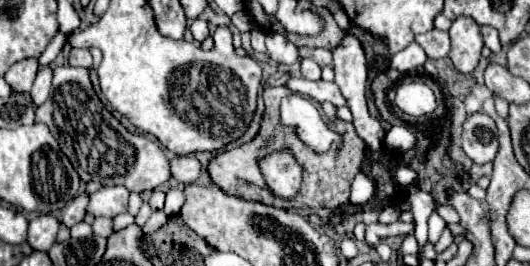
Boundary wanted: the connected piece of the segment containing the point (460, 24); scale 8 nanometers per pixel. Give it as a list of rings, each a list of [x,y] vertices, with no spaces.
[[[456,17],[450,27],[450,59],[460,73],[472,73],[484,47],[478,23],[472,17]]]

